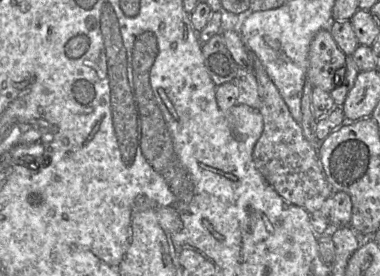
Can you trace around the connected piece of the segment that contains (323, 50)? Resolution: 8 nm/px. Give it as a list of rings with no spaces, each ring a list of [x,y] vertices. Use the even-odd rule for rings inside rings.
[[[329,28],[313,38],[308,52],[307,79],[314,87],[331,92],[342,82],[347,55],[339,48]]]

